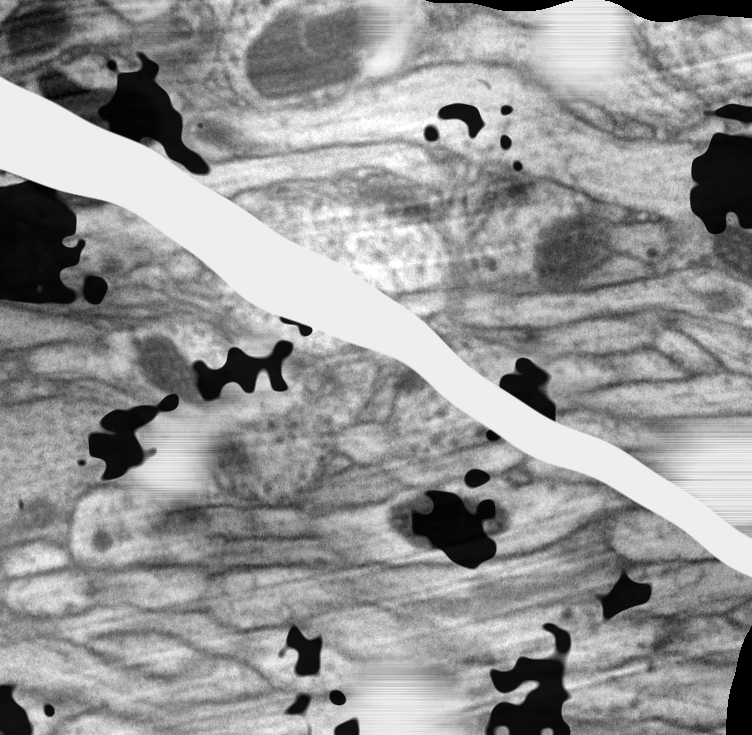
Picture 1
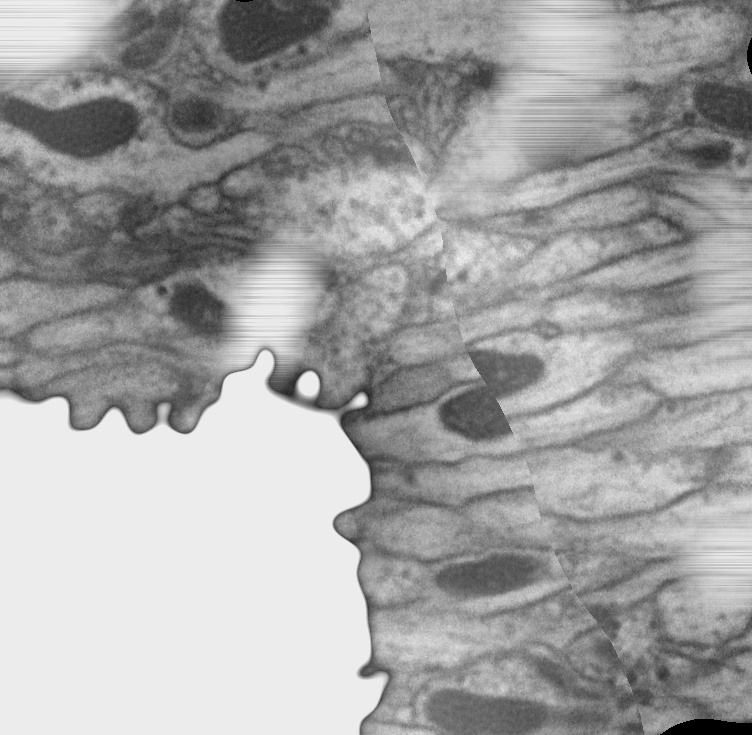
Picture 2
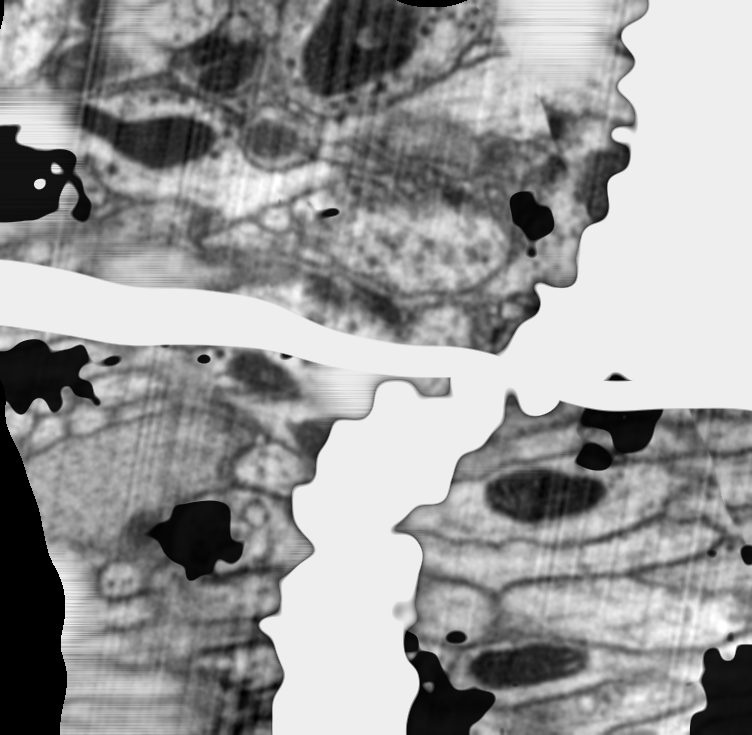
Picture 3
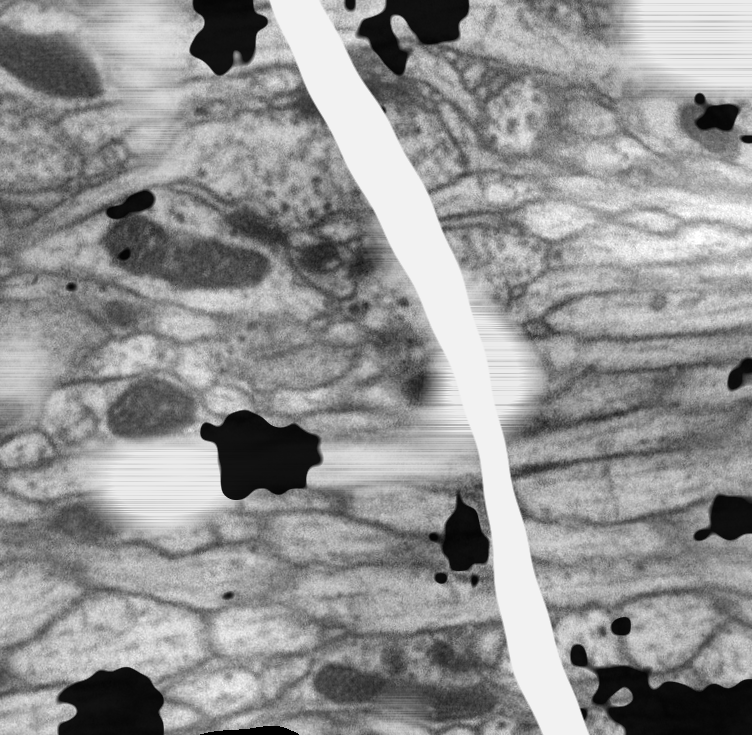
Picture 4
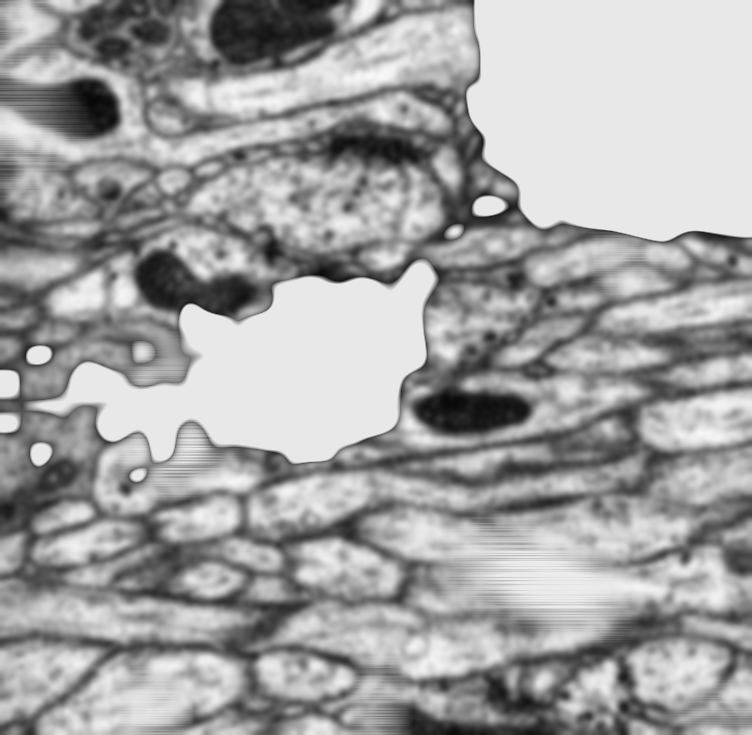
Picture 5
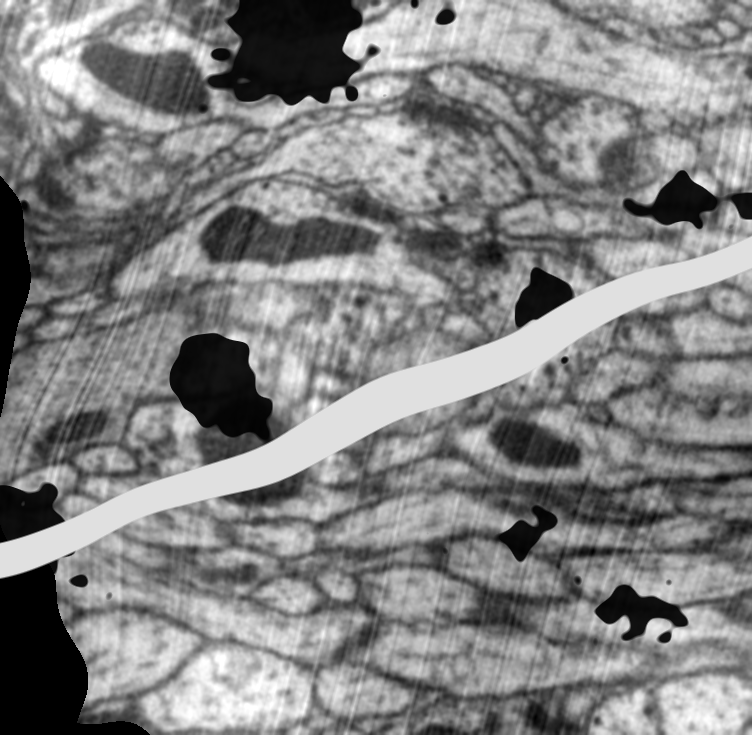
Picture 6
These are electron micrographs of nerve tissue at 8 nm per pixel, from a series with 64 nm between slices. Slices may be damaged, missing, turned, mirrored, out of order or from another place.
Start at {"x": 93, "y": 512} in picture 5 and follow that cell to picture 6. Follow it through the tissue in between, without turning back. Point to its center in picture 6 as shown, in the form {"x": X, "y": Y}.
{"x": 114, "y": 460}

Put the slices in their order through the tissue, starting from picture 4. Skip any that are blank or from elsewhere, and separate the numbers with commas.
4, 6, 5, 1, 2, 3

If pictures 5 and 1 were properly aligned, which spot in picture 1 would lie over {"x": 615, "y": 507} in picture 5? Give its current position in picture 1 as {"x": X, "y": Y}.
{"x": 583, "y": 616}

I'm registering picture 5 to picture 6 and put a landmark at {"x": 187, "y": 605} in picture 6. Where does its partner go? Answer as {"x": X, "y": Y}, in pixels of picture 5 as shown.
{"x": 108, "y": 614}

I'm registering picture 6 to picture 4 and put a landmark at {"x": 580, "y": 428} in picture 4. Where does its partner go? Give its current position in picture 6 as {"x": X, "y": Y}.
{"x": 633, "y": 524}

